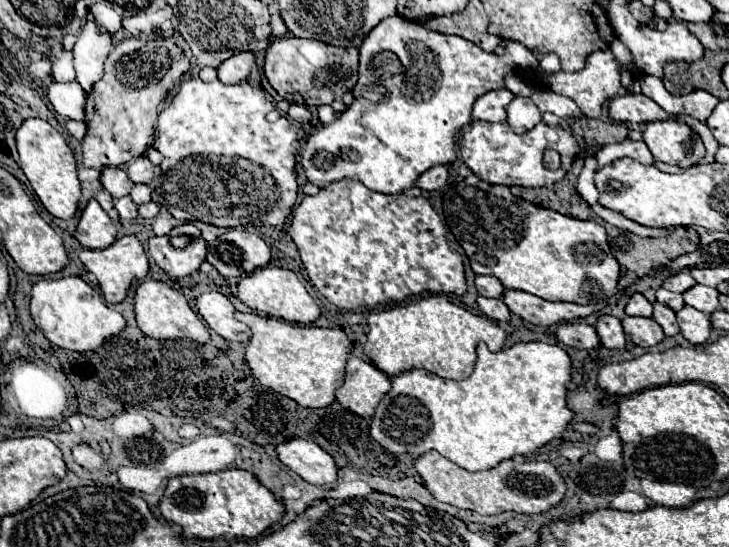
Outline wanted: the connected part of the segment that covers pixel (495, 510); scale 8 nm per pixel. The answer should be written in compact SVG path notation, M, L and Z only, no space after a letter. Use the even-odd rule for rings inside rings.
M428 452L416 460L414 468L424 478L426 488L434 494L434 498L456 508L474 510L478 514L500 514L506 510L520 514L540 514L552 506L558 506L566 496L566 482L552 462L518 464L514 460L504 460L490 470L468 472L438 452Z

